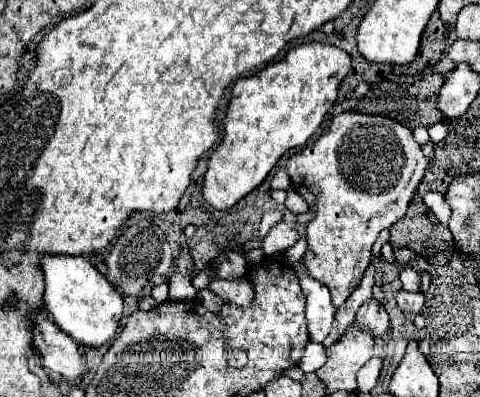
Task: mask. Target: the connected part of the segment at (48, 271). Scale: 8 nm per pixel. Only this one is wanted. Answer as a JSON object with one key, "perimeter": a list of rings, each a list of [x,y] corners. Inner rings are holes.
{"perimeter":[[[41,255],[41,271],[45,277],[45,311],[59,325],[59,329],[89,347],[101,347],[107,343],[119,327],[123,299],[89,263],[89,259],[79,255]]]}

